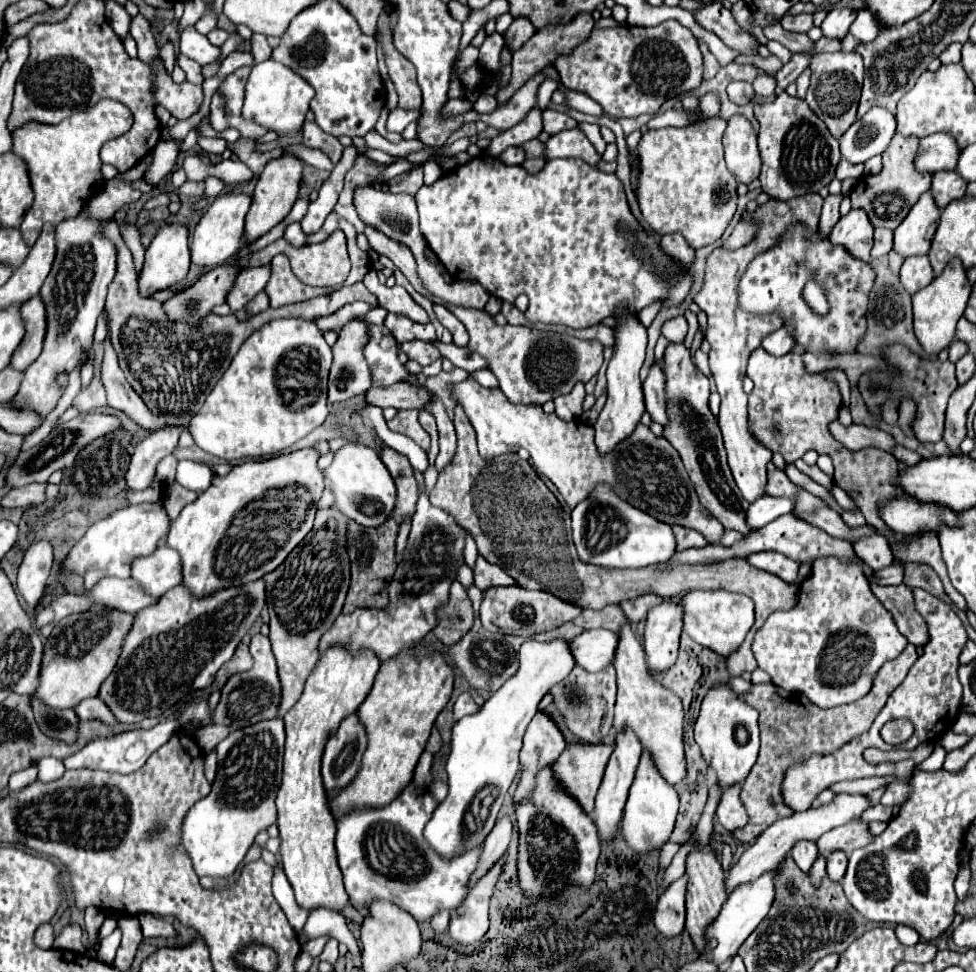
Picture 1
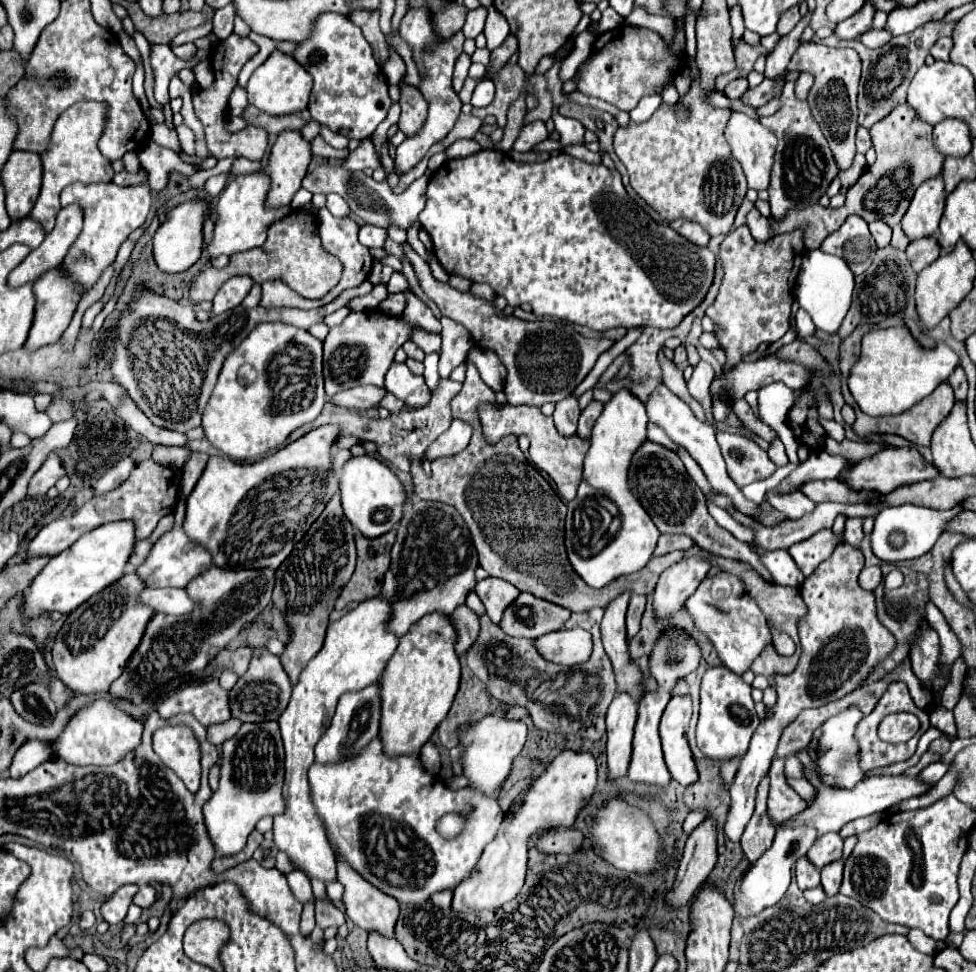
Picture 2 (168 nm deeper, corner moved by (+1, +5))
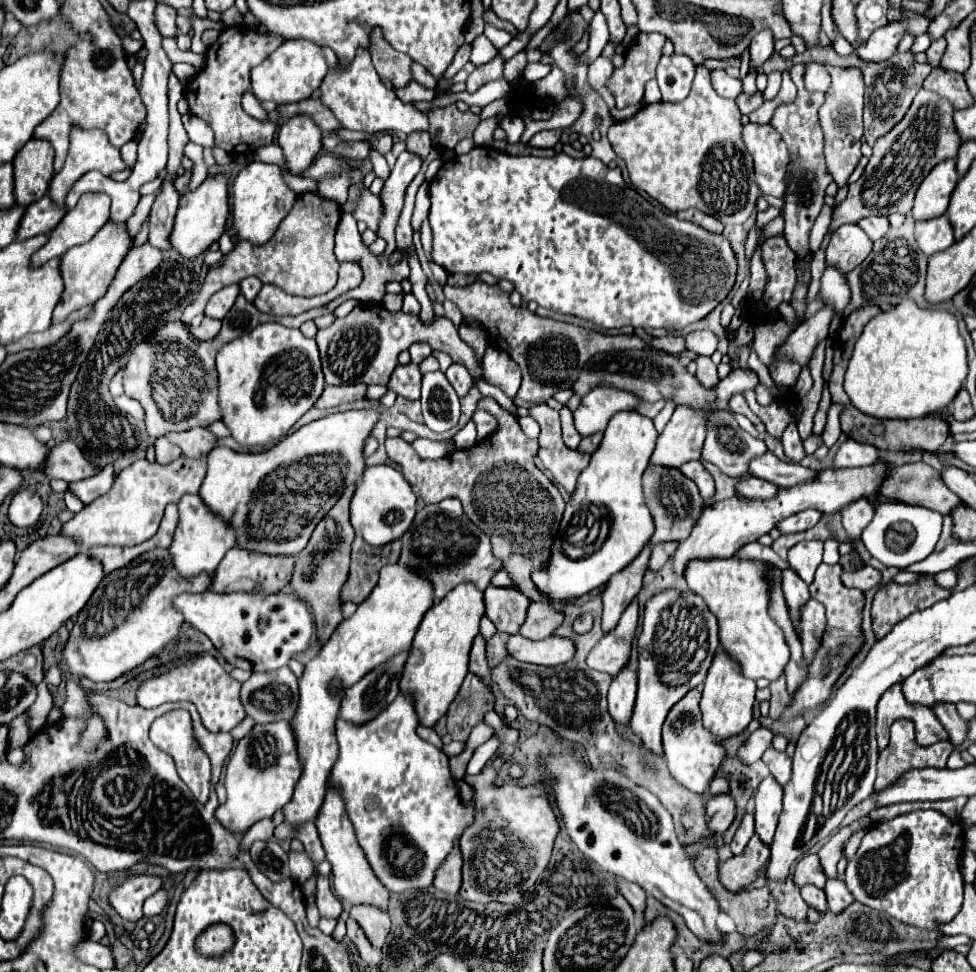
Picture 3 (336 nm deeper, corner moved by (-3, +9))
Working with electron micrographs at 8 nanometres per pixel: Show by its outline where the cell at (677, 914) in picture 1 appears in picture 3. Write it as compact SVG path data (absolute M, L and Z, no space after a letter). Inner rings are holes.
M717 795L707 801L707 831L709 833L725 833L735 819L735 803L731 795Z

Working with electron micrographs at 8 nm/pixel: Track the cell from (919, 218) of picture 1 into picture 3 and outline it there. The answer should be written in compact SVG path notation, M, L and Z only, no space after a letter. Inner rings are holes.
M941 161L929 177L919 185L913 205L913 219L915 221L929 221L941 217L947 211L949 197L957 185L957 171L953 161Z

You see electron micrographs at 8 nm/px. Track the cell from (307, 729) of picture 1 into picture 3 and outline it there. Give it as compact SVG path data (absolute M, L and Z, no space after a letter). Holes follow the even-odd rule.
M385 565L379 575L377 587L371 595L359 603L357 611L343 619L335 629L331 639L323 645L319 655L305 665L303 675L299 677L299 707L293 715L291 729L297 739L297 753L303 765L301 779L295 787L295 795L291 803L283 807L285 823L291 827L299 827L307 821L315 821L321 811L323 799L327 795L327 775L329 765L333 765L333 757L337 757L337 739L335 739L335 719L339 713L341 699L353 683L363 679L369 671L383 665L391 657L409 651L413 635L431 607L433 591L431 585L421 575L413 575L411 569L401 565ZM339 681L341 687L337 693L331 693L331 683Z

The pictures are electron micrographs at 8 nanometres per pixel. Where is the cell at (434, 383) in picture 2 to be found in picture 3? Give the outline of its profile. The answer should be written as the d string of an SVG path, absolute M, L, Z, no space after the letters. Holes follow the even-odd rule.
M431 371L423 375L421 405L425 425L435 433L449 431L457 423L461 413L459 397L455 389L449 385L443 371Z

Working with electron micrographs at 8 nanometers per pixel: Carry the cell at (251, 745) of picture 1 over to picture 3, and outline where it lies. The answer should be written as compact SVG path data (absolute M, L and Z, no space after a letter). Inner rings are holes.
M287 721L255 725L249 735L237 741L225 769L227 801L217 807L215 817L235 837L241 837L253 823L271 817L293 797L295 783L301 775L297 745Z

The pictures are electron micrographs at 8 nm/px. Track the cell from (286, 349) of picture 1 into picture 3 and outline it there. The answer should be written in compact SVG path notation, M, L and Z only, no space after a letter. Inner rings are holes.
M263 323L217 353L221 421L243 447L273 445L321 397L325 381L315 339L281 323Z

